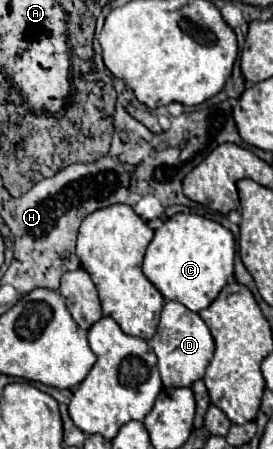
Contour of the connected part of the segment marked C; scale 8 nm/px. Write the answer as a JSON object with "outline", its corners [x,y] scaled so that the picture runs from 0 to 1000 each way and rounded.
{"outline":[[[652,474],[564,514],[520,604],[601,666],[659,670],[696,693],[725,697],[799,661],[835,617],[857,608],[857,559],[857,523],[828,506],[740,479]]]}

